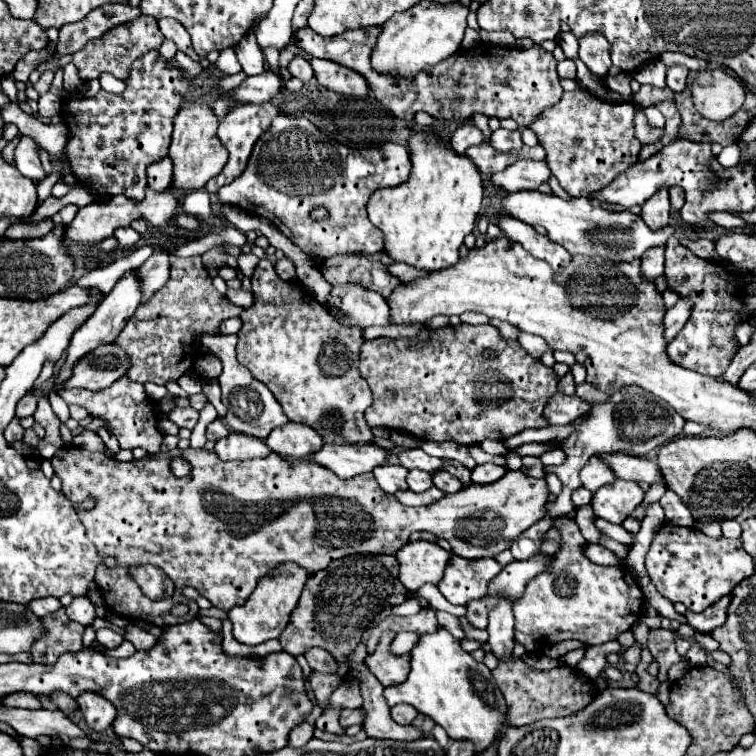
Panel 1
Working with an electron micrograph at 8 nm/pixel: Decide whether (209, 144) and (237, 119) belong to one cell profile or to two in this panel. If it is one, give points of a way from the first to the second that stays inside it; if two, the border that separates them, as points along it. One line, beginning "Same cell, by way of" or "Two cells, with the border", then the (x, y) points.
Two cells, with the border (205, 188), (206, 184), (212, 178), (218, 176), (224, 169), (229, 158), (229, 152), (221, 145), (217, 135), (219, 119)

